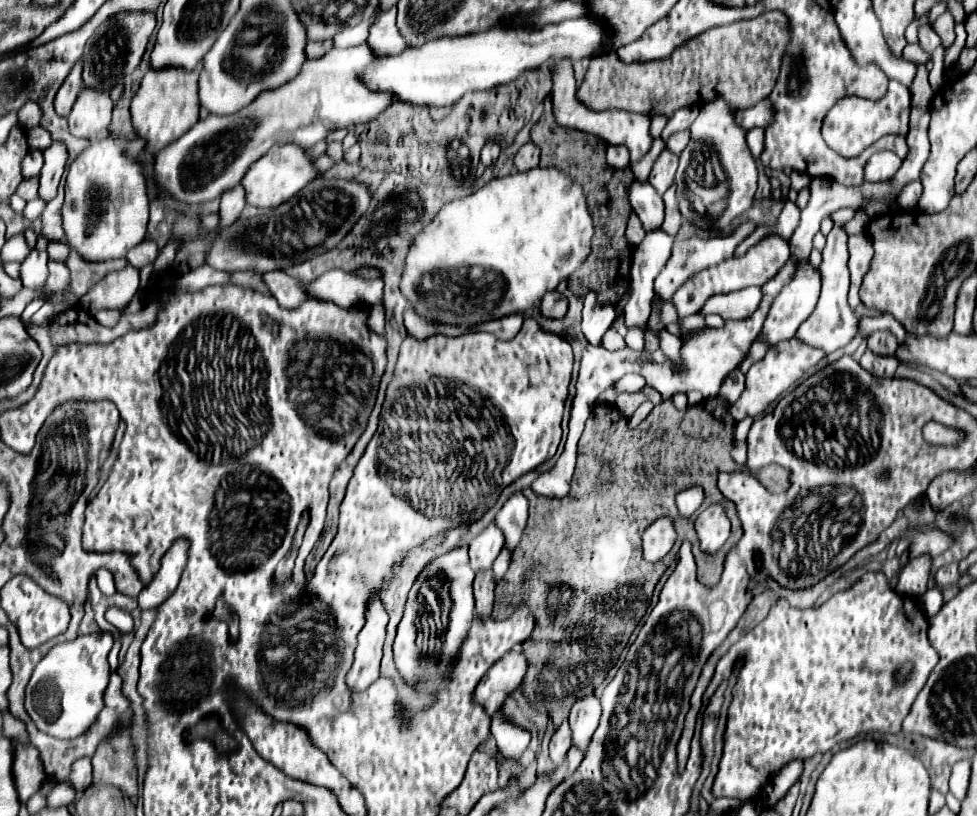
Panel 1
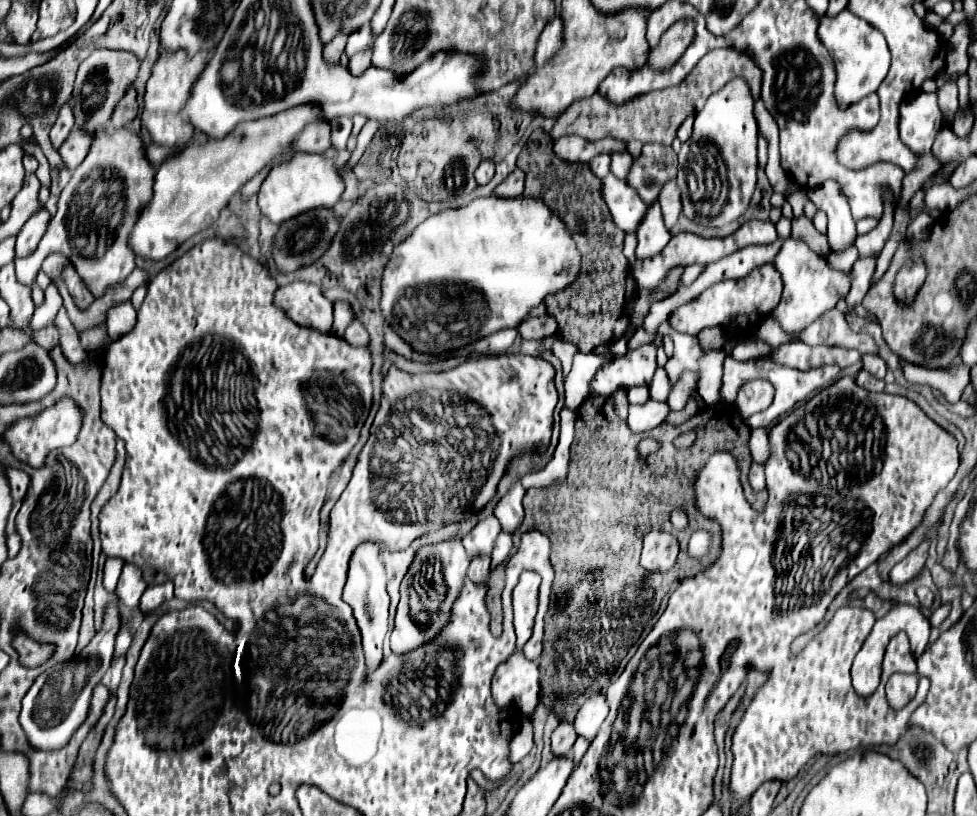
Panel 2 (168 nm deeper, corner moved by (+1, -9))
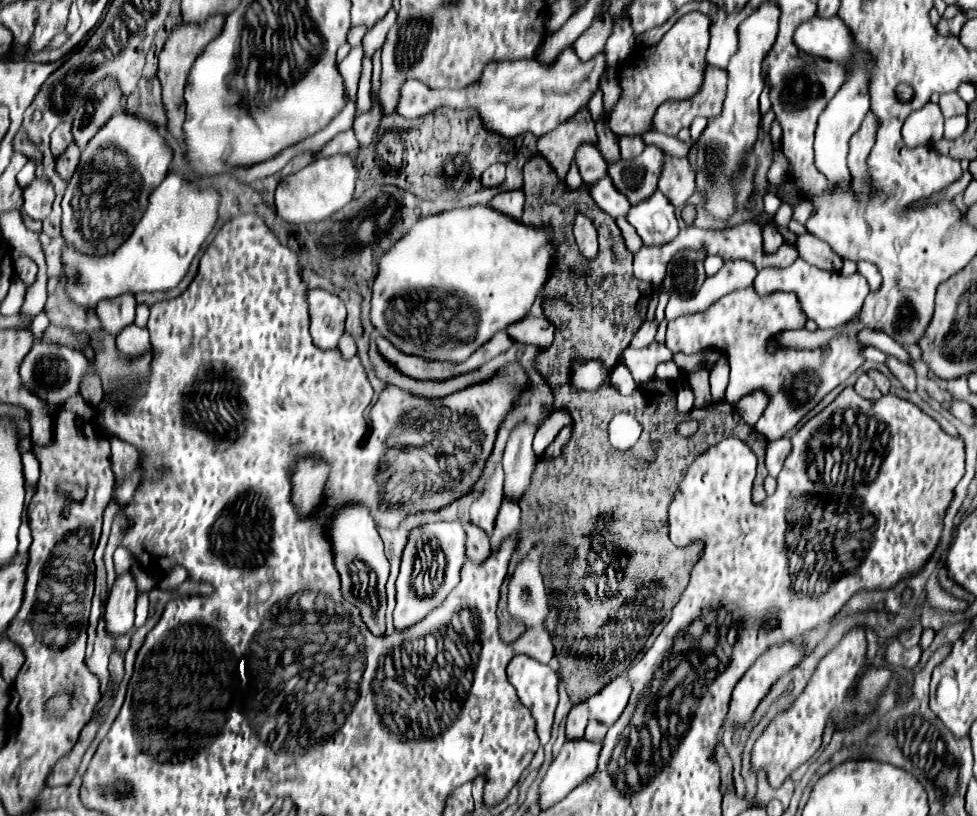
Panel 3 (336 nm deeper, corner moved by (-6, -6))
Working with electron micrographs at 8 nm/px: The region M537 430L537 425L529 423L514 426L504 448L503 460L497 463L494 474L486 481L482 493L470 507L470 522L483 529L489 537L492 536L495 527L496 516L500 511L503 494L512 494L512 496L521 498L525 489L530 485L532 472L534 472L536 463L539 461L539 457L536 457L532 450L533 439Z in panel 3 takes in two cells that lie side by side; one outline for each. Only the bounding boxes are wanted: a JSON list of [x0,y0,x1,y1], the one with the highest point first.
[[503,423,539,498],[470,462,505,537]]

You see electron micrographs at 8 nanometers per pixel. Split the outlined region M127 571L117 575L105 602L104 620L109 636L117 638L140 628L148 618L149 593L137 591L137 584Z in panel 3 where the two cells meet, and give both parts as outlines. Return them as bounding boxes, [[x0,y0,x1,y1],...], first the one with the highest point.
[[104,571,139,638],[135,593,149,628]]

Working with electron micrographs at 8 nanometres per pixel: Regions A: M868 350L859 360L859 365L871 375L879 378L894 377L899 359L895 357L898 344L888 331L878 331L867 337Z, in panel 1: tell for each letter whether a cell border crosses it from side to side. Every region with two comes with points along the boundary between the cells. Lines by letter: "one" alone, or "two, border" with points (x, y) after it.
A: two, border (868, 350), (876, 354), (894, 356)

